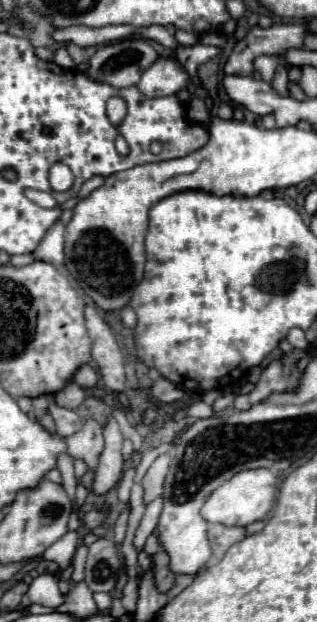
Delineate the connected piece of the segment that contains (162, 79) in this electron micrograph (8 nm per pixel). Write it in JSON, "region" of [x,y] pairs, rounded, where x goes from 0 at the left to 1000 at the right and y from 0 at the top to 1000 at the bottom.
{"region":[[[505,92],[442,127],[442,146],[467,156],[549,153],[593,137],[599,121],[555,105],[549,95]]]}

